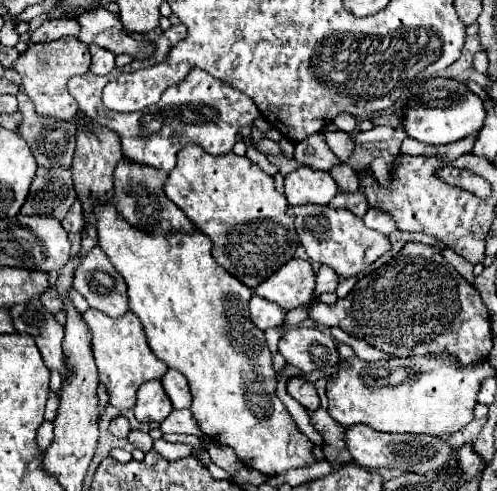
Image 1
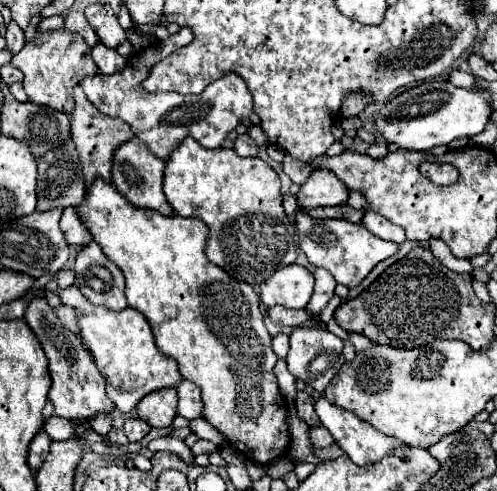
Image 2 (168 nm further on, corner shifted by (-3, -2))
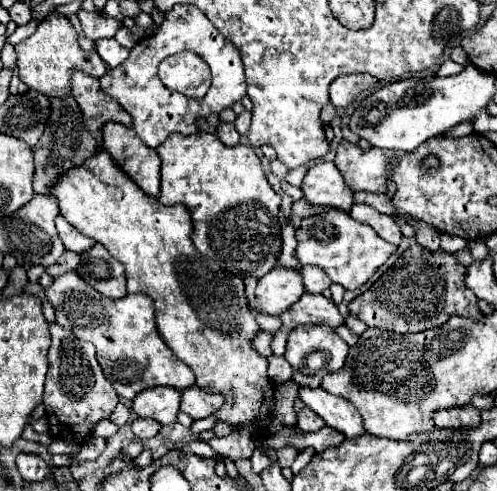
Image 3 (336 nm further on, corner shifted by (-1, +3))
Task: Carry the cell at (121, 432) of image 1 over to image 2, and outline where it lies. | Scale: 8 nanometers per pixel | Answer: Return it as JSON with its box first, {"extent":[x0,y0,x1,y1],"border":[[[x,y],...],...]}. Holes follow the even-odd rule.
{"extent":[124,418,150,442],"border":[[[128,418],[126,424],[124,424],[124,434],[128,436],[130,442],[142,440],[148,432],[150,432],[150,426],[144,420],[140,420],[140,418]]]}

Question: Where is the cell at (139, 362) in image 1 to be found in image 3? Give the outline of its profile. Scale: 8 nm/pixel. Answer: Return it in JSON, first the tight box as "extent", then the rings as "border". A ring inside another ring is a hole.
{"extent":[46,271,194,399],"border":[[[70,271],[54,279],[46,289],[46,299],[56,311],[58,325],[96,347],[96,359],[120,397],[134,399],[140,391],[158,385],[168,385],[180,391],[194,387],[194,373],[174,357],[158,335],[152,297],[134,293],[122,299],[110,299],[98,293],[92,285],[86,285],[76,271]]]}

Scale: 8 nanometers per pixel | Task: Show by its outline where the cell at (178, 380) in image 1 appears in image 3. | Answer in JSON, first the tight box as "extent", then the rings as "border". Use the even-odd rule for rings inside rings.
{"extent":[180,387,222,419],"border":[[[190,387],[186,391],[182,391],[182,405],[180,409],[184,413],[188,413],[192,419],[204,419],[210,417],[212,413],[216,413],[222,405],[222,397],[220,395],[210,395],[198,387]]]}

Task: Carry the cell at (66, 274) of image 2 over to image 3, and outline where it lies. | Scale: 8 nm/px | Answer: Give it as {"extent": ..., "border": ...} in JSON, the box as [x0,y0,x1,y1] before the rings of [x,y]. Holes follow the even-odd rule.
{"extent":[46,250,80,277],"border":[[[66,250],[59,258],[56,265],[48,267],[46,271],[48,271],[48,273],[50,273],[52,277],[58,277],[58,275],[60,274],[76,270],[79,264],[80,264],[80,255]]]}

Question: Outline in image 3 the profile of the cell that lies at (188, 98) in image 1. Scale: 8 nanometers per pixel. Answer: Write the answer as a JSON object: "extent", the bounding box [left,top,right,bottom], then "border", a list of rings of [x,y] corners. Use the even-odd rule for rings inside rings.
{"extent":[100,5,246,147],"border":[[[174,5],[164,15],[158,31],[152,37],[136,42],[128,59],[112,69],[112,73],[106,73],[100,83],[102,89],[132,115],[132,127],[148,147],[158,147],[168,137],[168,133],[198,133],[198,117],[220,113],[246,95],[244,65],[238,49],[208,21],[208,17],[196,5]],[[180,51],[196,53],[212,71],[212,87],[202,99],[188,99],[178,92],[170,91],[158,79],[158,63],[164,57]]]}

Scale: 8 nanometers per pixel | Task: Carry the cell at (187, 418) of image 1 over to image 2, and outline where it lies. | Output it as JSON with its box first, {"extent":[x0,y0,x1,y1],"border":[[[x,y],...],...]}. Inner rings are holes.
{"extent":[188,418,224,446],"border":[[[194,418],[194,420],[190,420],[188,428],[190,428],[192,434],[196,434],[198,438],[212,440],[216,446],[222,446],[222,444],[224,444],[224,436],[222,436],[214,426],[210,426],[204,418]]]}

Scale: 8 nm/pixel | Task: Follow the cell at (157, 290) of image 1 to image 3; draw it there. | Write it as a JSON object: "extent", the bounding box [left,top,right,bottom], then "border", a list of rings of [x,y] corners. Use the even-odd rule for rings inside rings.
{"extent":[50,151,274,435],"border":[[[96,151],[80,167],[74,167],[52,185],[50,193],[58,199],[60,215],[72,223],[82,235],[102,243],[114,259],[126,269],[128,293],[146,293],[154,299],[158,333],[172,353],[184,361],[196,375],[196,385],[206,393],[224,395],[224,407],[214,413],[220,421],[230,425],[254,425],[256,431],[266,435],[264,423],[274,409],[274,385],[268,379],[268,359],[252,349],[252,339],[258,333],[244,295],[244,283],[238,275],[222,271],[218,263],[198,253],[190,241],[192,219],[184,205],[164,207],[156,197],[144,195],[142,189],[112,161],[110,153]]]}

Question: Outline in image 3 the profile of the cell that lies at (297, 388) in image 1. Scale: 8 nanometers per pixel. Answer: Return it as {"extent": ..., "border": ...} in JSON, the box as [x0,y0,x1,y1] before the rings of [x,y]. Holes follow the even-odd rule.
{"extent":[294,399,326,433],"border":[[[296,399],[296,403],[294,403],[294,411],[296,411],[296,417],[298,417],[298,429],[302,431],[302,433],[312,433],[312,431],[318,431],[318,429],[322,429],[326,423],[312,411],[312,409],[308,409],[300,399]]]}

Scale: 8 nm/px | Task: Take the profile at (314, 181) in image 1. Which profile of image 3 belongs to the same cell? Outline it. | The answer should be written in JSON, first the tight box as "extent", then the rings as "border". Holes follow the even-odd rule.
{"extent":[302,163,352,211],"border":[[[322,163],[312,167],[302,183],[304,199],[312,205],[334,207],[340,211],[348,211],[352,207],[352,191],[344,183],[338,167],[334,163]]]}

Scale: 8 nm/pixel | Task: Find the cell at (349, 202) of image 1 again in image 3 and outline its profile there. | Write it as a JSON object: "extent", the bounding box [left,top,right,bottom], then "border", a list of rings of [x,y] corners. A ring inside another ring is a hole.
{"extent":[290,199,328,229],"border":[[[300,199],[300,201],[294,201],[292,203],[292,213],[290,213],[290,225],[294,229],[300,227],[300,221],[308,215],[316,215],[316,213],[322,213],[322,211],[328,211],[328,207],[320,207],[320,205],[310,205],[306,199]]]}

